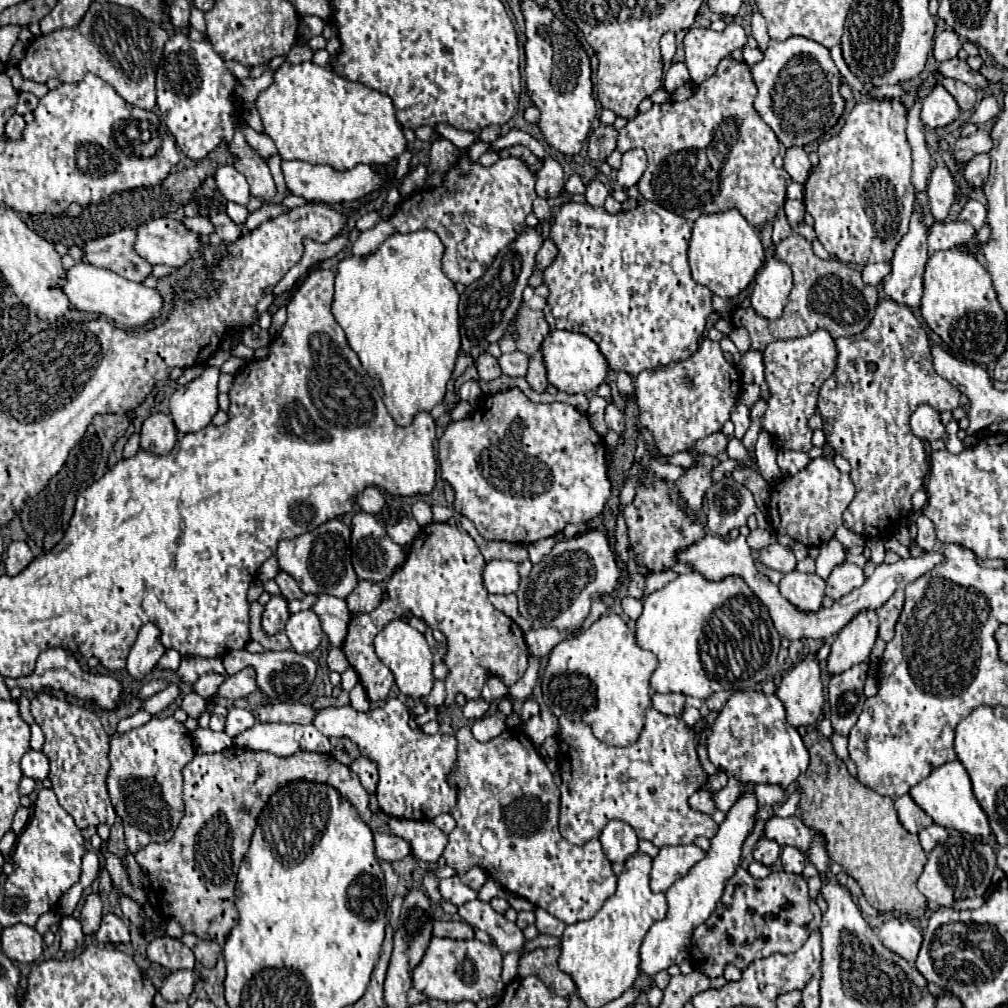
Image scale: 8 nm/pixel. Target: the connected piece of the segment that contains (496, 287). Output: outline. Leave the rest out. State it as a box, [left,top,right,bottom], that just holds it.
[458,228,544,358]

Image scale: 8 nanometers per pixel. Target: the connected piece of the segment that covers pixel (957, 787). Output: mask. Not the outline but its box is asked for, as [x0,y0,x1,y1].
[910,760,990,838]

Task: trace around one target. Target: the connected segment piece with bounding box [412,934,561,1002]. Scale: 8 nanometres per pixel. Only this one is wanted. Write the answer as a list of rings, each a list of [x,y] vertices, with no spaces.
[[[540,934],[533,940],[525,940],[521,952],[510,952],[504,956],[504,970],[502,970],[502,952],[498,950],[496,944],[484,944],[476,938],[474,940],[452,940],[452,938],[434,936],[430,940],[430,946],[422,962],[414,968],[412,982],[414,982],[414,988],[422,990],[428,998],[436,998],[442,1002],[460,1002],[460,1000],[478,1002],[482,998],[500,996],[504,992],[504,982],[510,982],[512,978],[518,976],[516,966],[518,966],[520,954],[522,956],[538,947],[558,946],[560,942],[560,938],[548,936],[548,934]]]

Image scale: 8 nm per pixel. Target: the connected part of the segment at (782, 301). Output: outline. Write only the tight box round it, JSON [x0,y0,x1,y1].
[750,258,792,320]

